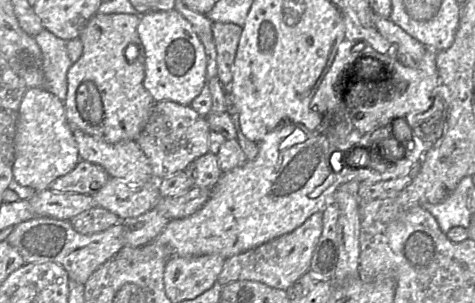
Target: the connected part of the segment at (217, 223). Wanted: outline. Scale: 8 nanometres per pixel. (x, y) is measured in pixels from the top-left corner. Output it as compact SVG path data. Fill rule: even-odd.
M345 39L339 45L338 50L337 50L337 54L334 58L334 61L333 61L329 71L327 72L327 74L323 78L319 88L317 89L316 93L314 94L312 100L310 102L310 109L312 111L320 113L323 116L323 120L322 120L321 124L315 130L309 131L301 123L295 124L295 123L291 123L289 120L284 120L284 122L281 122L279 125L277 125L277 127L275 129L273 129L272 131L269 131L264 136L264 138L261 140L261 142L258 143L259 150L258 150L258 154L257 154L256 158L254 160L251 160L251 161L246 161L244 164L242 164L242 165L240 165L240 166L238 166L238 167L236 167L228 172L222 173L222 175L221 175L220 179L218 180L218 182L216 183L216 185L211 189L211 195L210 195L209 199L196 213L194 213L191 216L188 216L186 218L183 218L183 219L170 220L169 223L166 225L166 227L161 231L161 233L158 236L156 236L153 240L151 240L146 245L141 246L141 261L149 261L152 259L162 259L162 260L168 261L169 259L174 258L174 257L197 257L197 256L212 255L212 254L217 254L217 255L224 257L225 259L228 259L234 255L243 253L243 252L248 251L250 249L253 249L257 246L260 246L266 242L269 242L277 237L280 237L282 235L285 235L287 233L292 232L297 227L302 225L312 214L314 214L318 211L322 211L324 209L325 205L327 203L329 203L330 201L332 201L332 195L334 194L334 191L337 190L337 188L340 185L351 182L351 181L355 181L355 182L358 182L359 186L360 186L360 184L363 182L375 183L375 182L379 182L379 181L392 180L392 179L396 179L396 178L405 176L409 173L409 171L411 170L411 168L415 164L420 164L423 156L430 149L438 146L440 141L438 143L435 143L434 136L433 136L433 141L430 141L428 127L430 125L436 126L436 124L437 124L441 129L443 128L443 130L445 132L447 131L447 129L448 129L448 114L449 114L449 106L450 106L450 93L449 93L449 90L447 89L447 87L442 83L441 78L438 74L438 69L436 66L436 53L437 53L437 51L433 51L432 49L428 49L424 60L420 63L420 65L417 68L413 68L413 67L406 67L403 64L401 64L397 60L396 57L390 57L389 55L385 55L385 54L375 55L373 57L356 57L357 54L353 50L353 47L357 43L362 43L362 42L350 41L350 40ZM363 58L375 58L376 60L380 61L382 63L382 65L385 66L385 68L389 69L389 71L391 73L391 80L389 82L387 82L386 84L383 84L380 86L376 86L376 85L372 85L372 84L359 84L356 86L357 92L353 92L350 94L343 94L341 92L341 90L342 90L342 87L344 85L344 82L347 83L349 80L351 80L351 77L356 75L356 73L354 73L354 72L359 69L359 66L367 65L369 63L375 62L374 59L373 60L369 60L369 59L363 60ZM436 97L439 97L442 104L443 104L443 112L442 112L440 117L438 117L438 112L439 112L438 110L435 110L434 112L427 115L427 112L431 109L433 102L434 102L434 99ZM401 117L405 118L409 127L412 129L412 137L411 137L410 143L406 143L406 145L403 145L403 151L401 151L401 153L399 153L397 151L397 149L395 150L395 155L394 155L395 164L394 165L389 167L389 164L387 162L387 156L386 156L386 161L385 161L384 165L381 163L376 163L377 169L366 168L364 170L358 170L357 165L351 164L349 162L348 168L345 168L342 171L334 171L336 157L339 157L339 156L343 157L343 153L346 153L347 155L355 153L356 158L358 158L360 156L360 154L369 155L369 152L371 151L372 147L374 148L377 145L379 145L379 143L381 143L382 140L385 140L385 138L389 138L389 137L393 136L392 125L390 127L390 124L395 119L401 118ZM422 123L425 123L423 126L423 131L424 131L424 128L427 129L427 131L428 131L428 134L426 137L422 134L422 131L421 131Z

